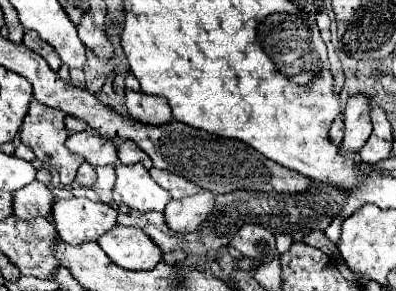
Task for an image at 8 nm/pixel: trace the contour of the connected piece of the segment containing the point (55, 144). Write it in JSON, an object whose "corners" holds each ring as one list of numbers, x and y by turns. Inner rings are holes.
{"corners":[[33,99,31,105,29,105,29,113,27,113,25,119,23,119,23,127,21,127,19,137,21,137,21,143,27,145,43,165,49,165,49,167,55,167,55,169,57,169,57,173,59,173,59,177,61,177,61,187,69,187,69,183,71,183,71,181,75,179,75,175,77,175,79,165,81,165,85,159,83,159,81,155,71,153,71,151,65,147,65,139,69,137,69,131,63,129,63,119,65,119,63,111,51,109,51,107,47,107,47,105,43,105,43,103,39,103,39,101]]}

